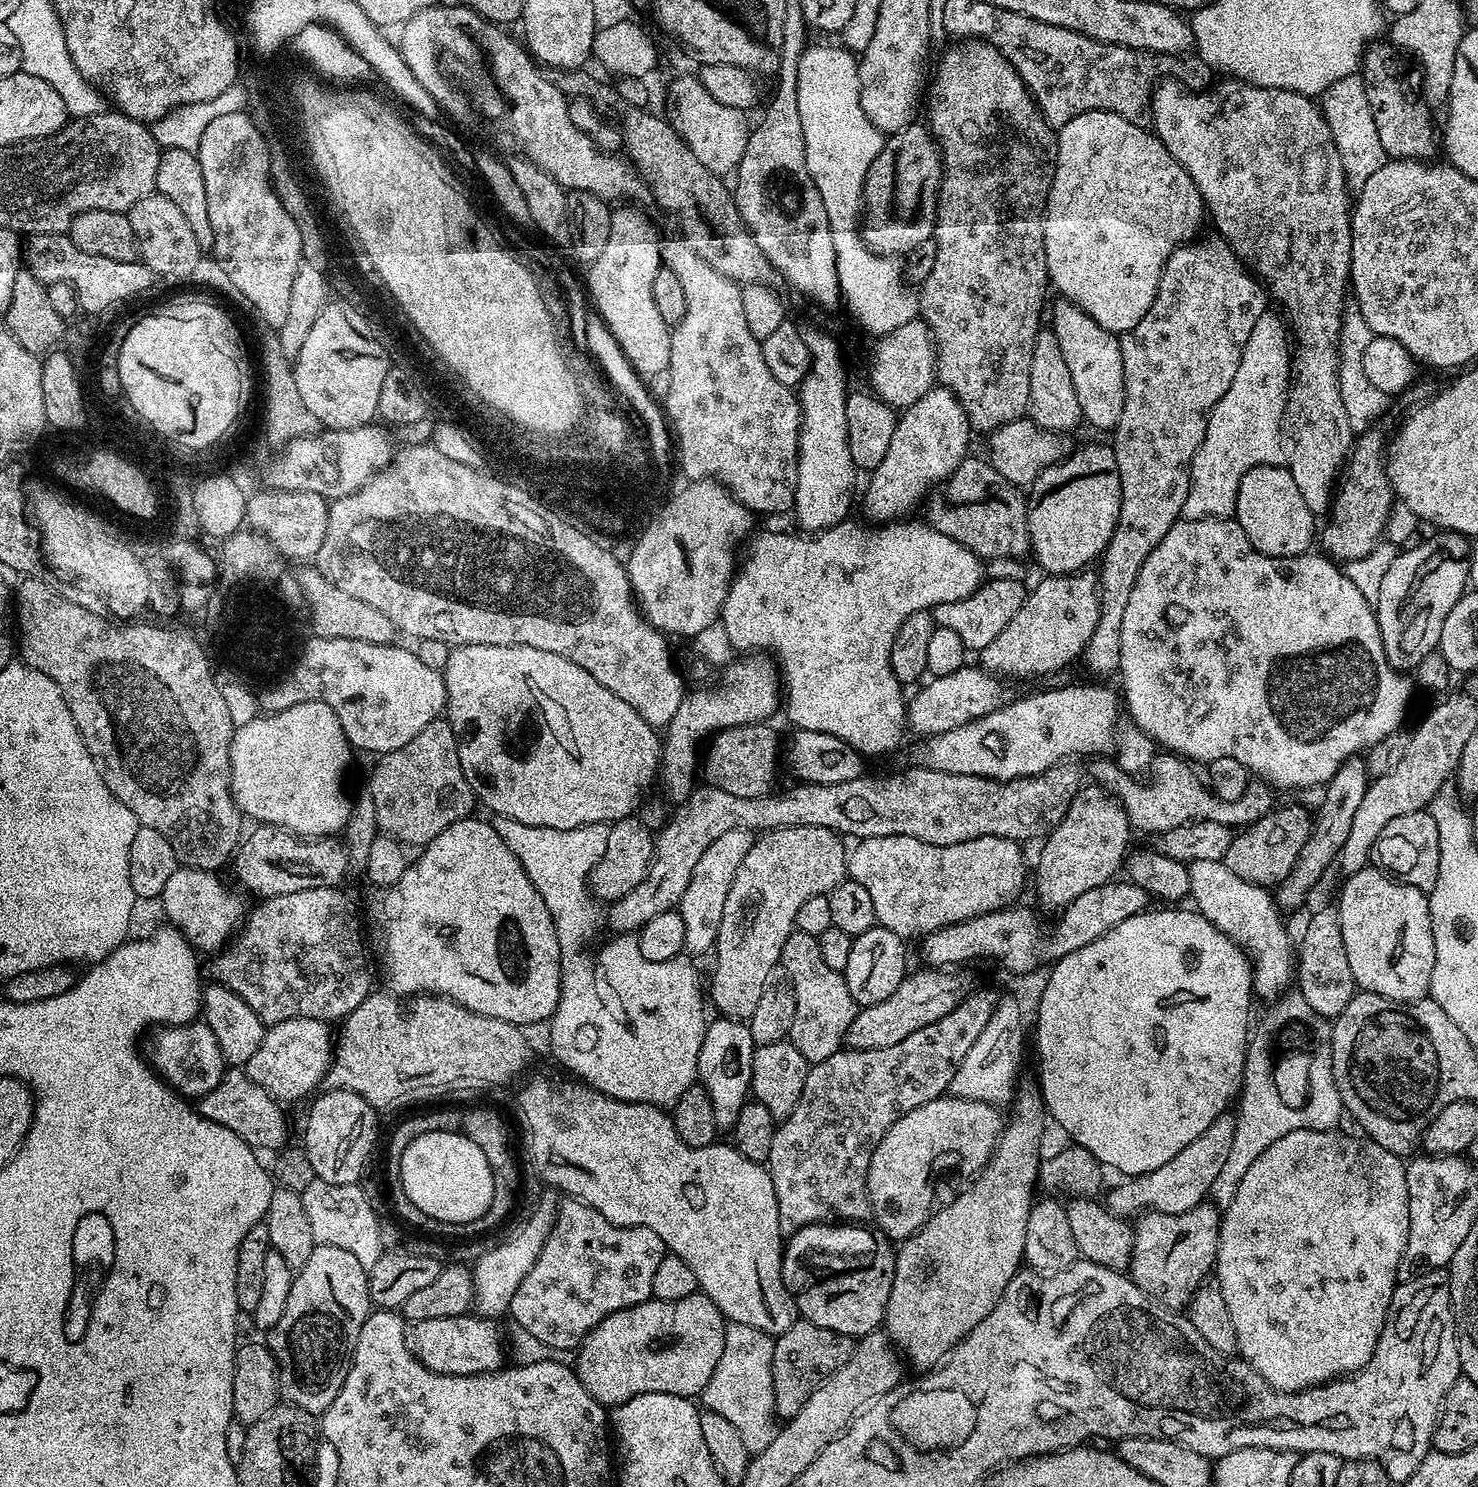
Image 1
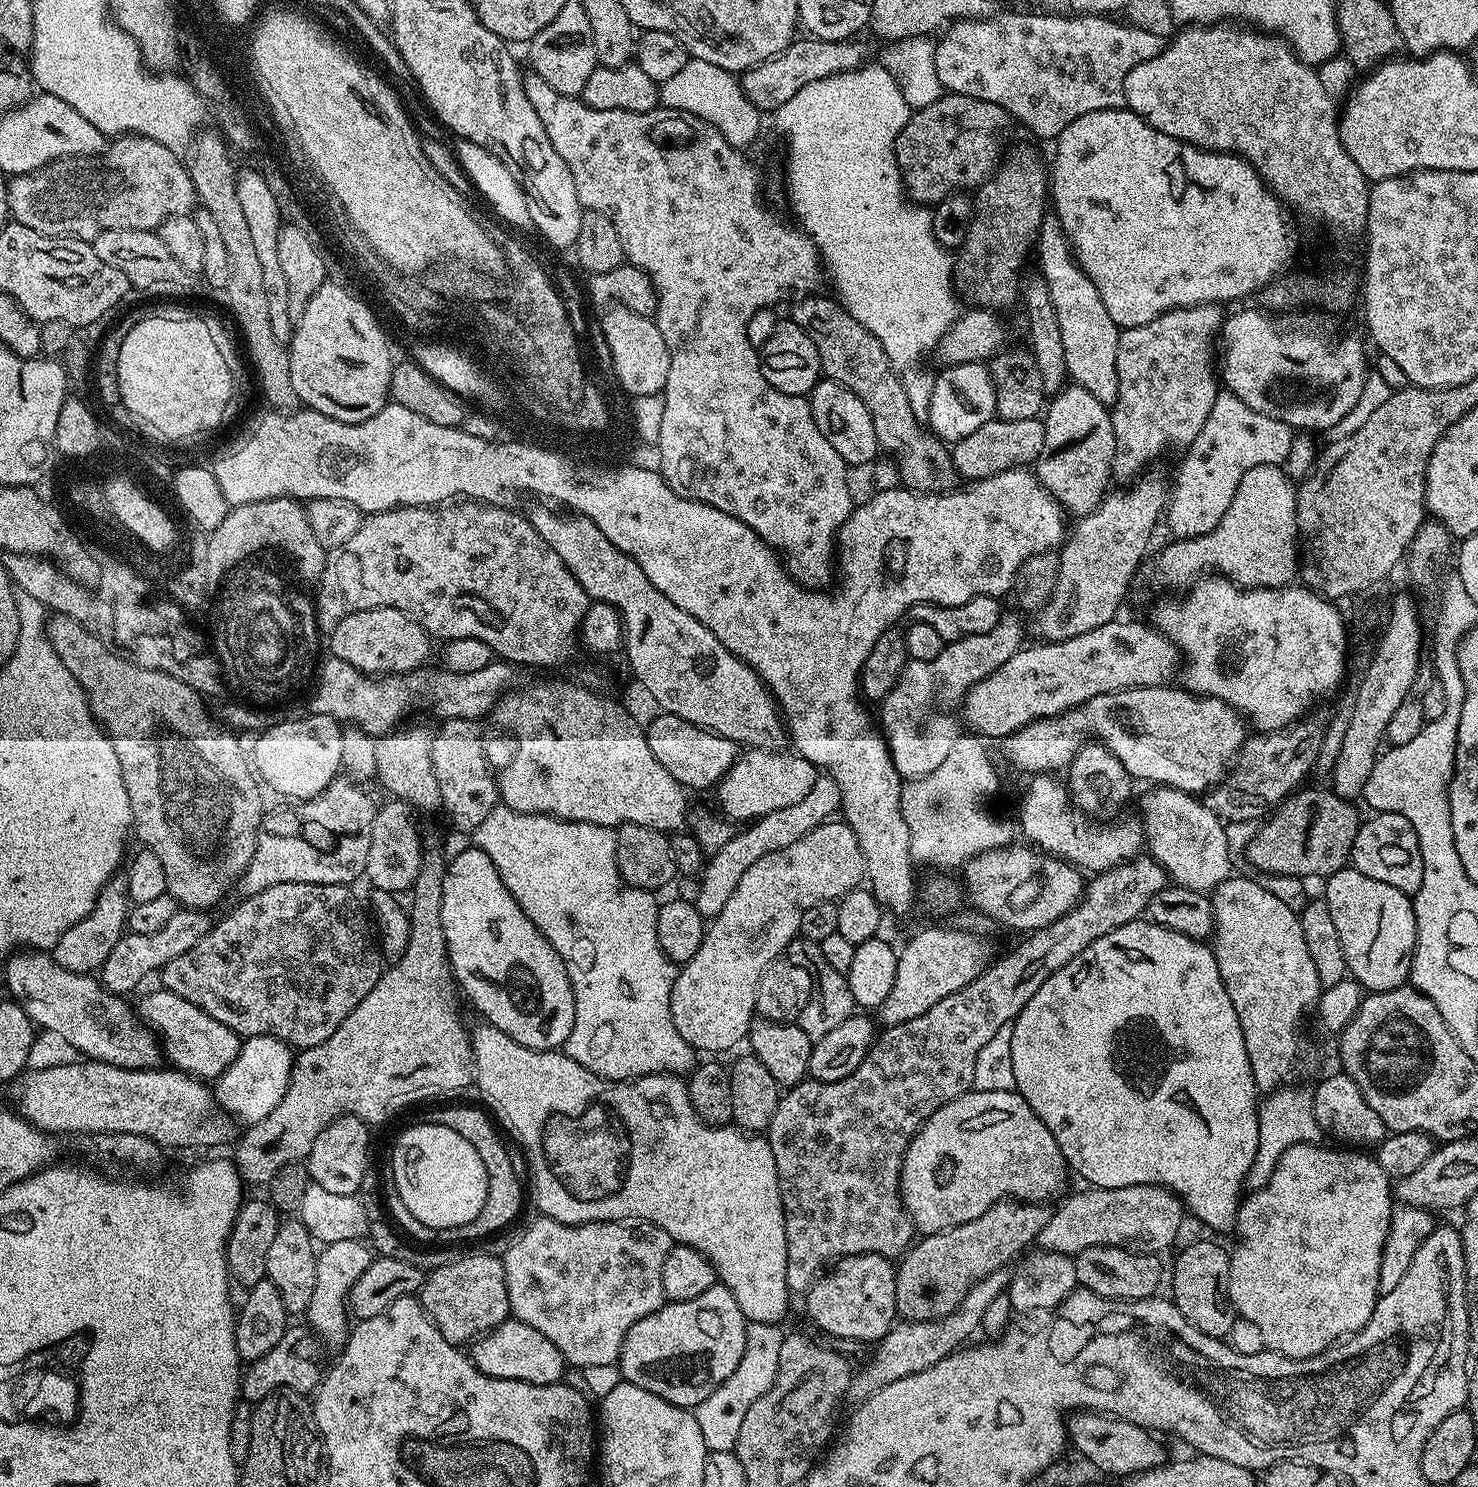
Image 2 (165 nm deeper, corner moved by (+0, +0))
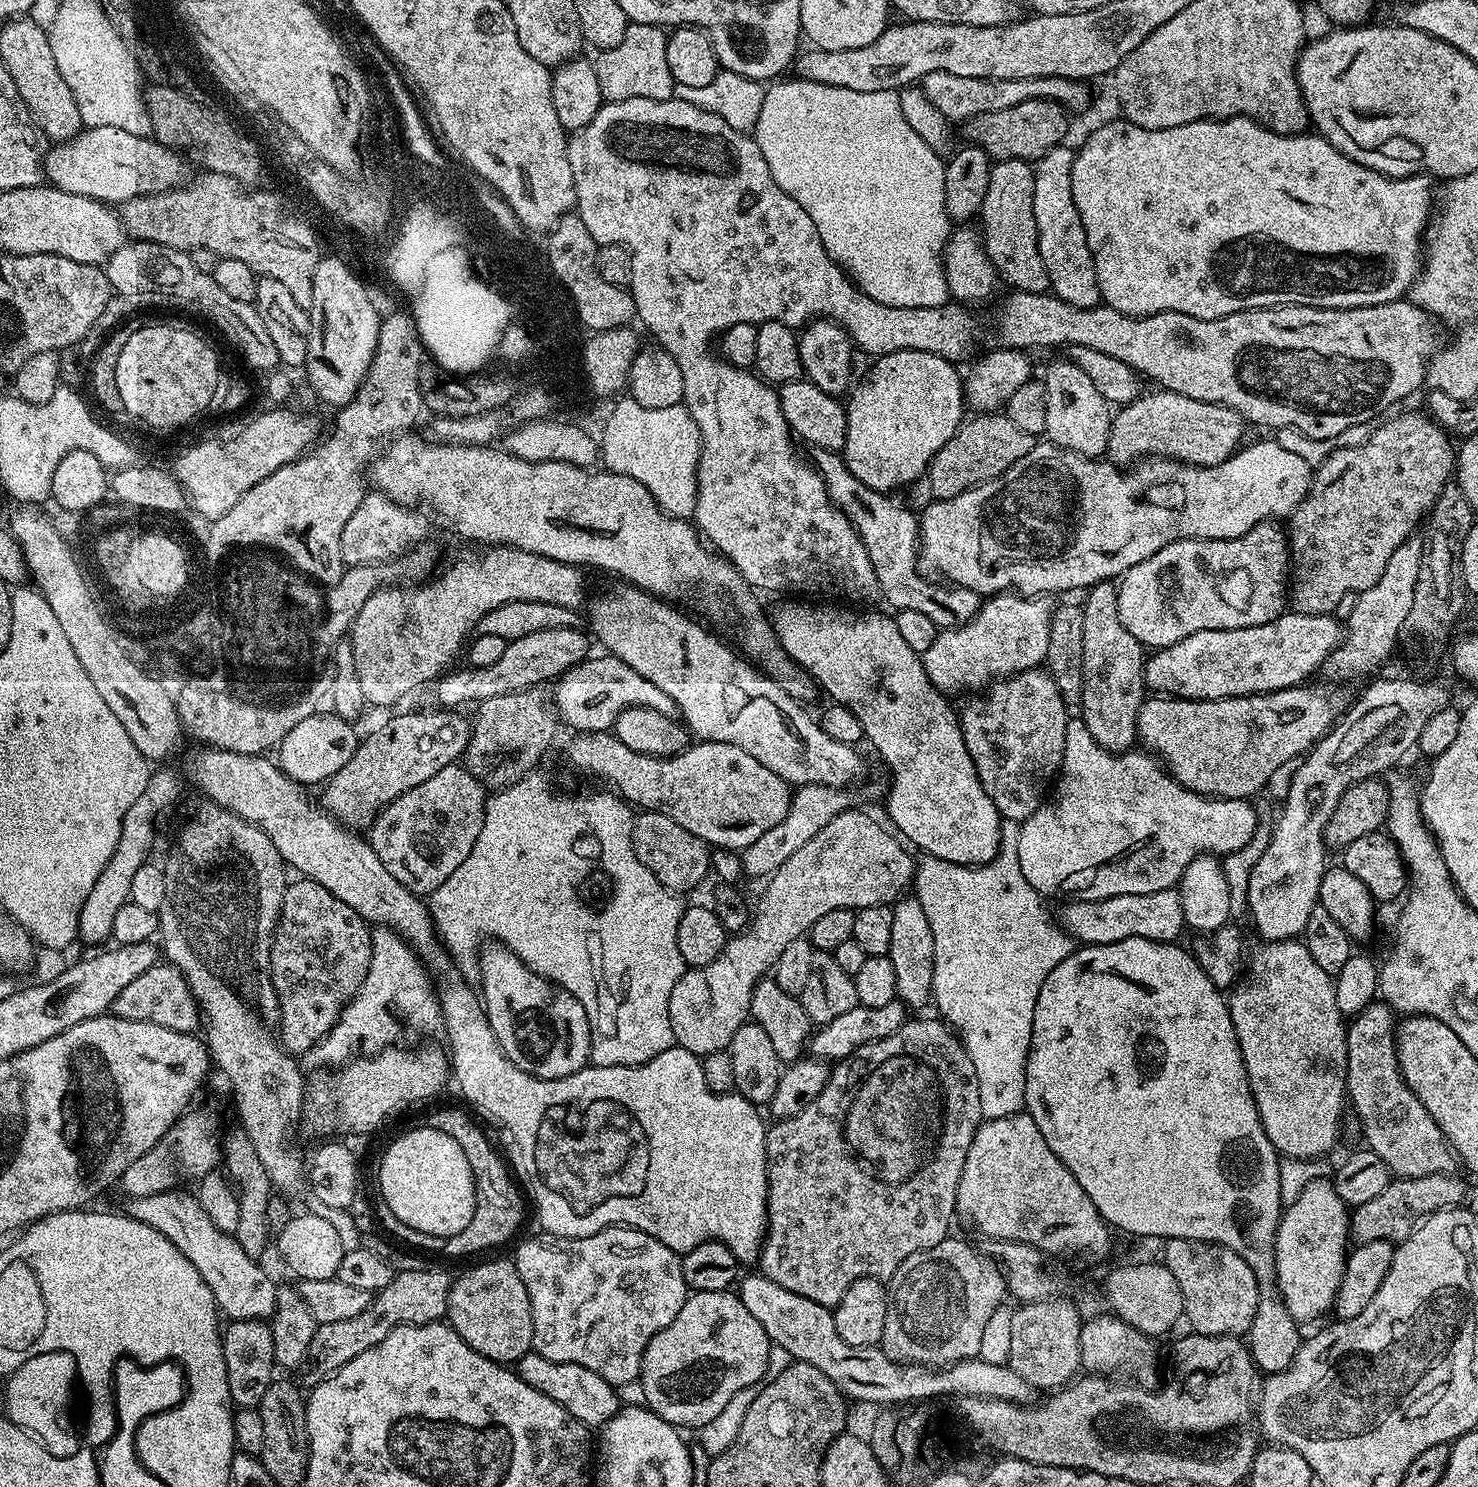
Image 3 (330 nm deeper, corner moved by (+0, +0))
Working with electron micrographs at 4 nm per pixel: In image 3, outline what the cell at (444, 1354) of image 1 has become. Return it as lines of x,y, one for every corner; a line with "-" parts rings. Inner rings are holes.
535,1350
516,1361
514,1371
526,1382
526,1386
534,1386
546,1398
554,1398
562,1410
574,1414
578,1422
587,1424
589,1429
596,1430
608,1421
622,1407
622,1401
616,1397
617,1389
602,1374
594,1374
594,1370
586,1370
586,1366
578,1366
574,1362
550,1362
550,1358
542,1358

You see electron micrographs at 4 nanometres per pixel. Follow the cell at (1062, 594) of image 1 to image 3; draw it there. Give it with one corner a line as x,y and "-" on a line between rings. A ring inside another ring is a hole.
1163,390
1152,391
1156,392
1150,393
1149,396
1147,396
1147,394
1137,396
1135,400
1131,400
1128,404
1123,405
1123,407
1113,415
1112,425
1110,426
1110,442
1108,443
1108,451
1106,453
1107,459
1111,461
1111,463
1117,466
1128,466
1145,456
1169,456
1172,460
1180,460
1184,464
1196,464
1199,468
1205,468
1206,466
1214,466
1215,464
1226,462
1226,458
1233,456
1241,447
1242,441
1240,441
1240,439
1244,436
1246,421
1234,410
1230,410
1226,406
1215,404
1214,402
1198,402
1198,398
1186,398
1186,394
1174,394
1173,392
1165,392

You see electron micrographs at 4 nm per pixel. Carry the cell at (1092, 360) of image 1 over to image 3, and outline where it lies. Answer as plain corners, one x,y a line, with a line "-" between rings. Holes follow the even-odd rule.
1063,147
1050,150
1041,160
1035,161
1034,218
1040,233
1038,250
1048,271
1051,291
1062,302
1078,308
1095,308
1101,303
1094,258
1078,214
1072,193
1072,167
1074,152

